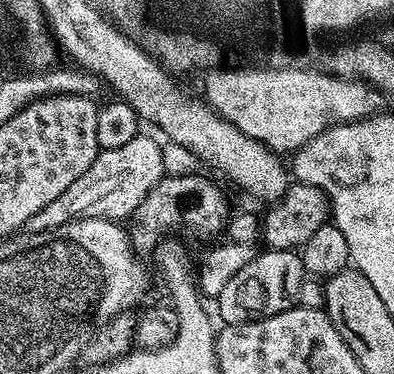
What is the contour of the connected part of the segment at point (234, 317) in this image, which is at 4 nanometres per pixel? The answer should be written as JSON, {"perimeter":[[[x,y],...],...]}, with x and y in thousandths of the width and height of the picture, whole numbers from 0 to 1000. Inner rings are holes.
{"perimeter":[[[673,668],[652,682],[546,797],[551,834],[571,866],[614,866],[665,856],[670,845],[708,840],[746,821],[764,791],[764,767],[779,751],[779,730],[761,682],[744,668]]]}

